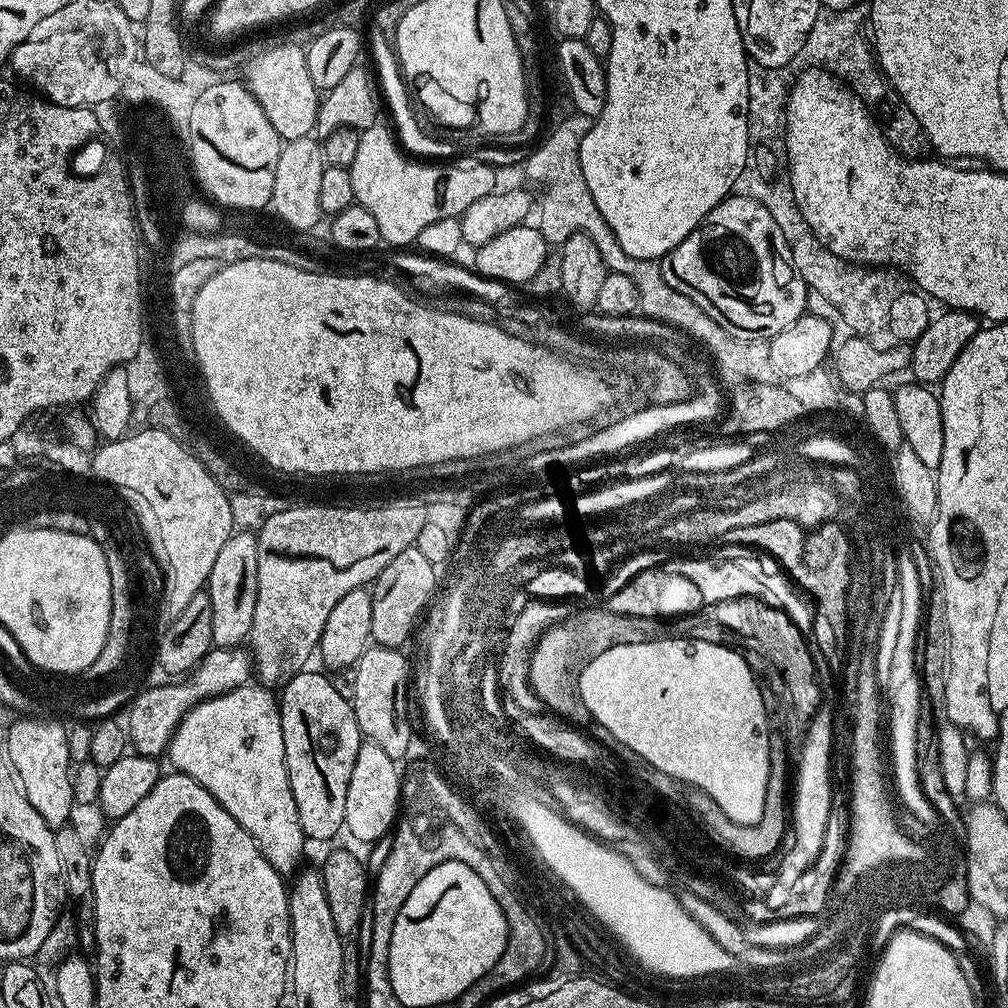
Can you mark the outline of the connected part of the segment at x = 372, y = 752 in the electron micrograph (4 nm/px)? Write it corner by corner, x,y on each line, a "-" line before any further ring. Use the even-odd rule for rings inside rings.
361,743
358,758
354,758
354,771
346,789
346,818
344,828
356,840
380,840
393,831
400,806
401,773
396,772
397,761
382,746

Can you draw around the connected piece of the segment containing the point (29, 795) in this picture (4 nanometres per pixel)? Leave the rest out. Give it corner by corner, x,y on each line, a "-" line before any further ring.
16,718
6,729
10,762
14,762
14,770
18,770
18,778
22,778
22,786
26,790
26,798
38,814
42,814
42,822
54,830
63,828
69,823
74,809
72,796
74,772
70,752
67,750
67,727
55,724
52,720
36,720
37,718

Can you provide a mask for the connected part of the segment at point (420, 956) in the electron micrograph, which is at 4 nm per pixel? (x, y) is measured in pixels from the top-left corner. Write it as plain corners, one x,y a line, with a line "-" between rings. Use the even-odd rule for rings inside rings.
442,862
442,867
423,880
410,893
410,898
398,910
398,918
394,922
394,934
390,938
389,980
398,1001
411,1005
412,1000
449,1000
455,1002
460,995
486,970
490,970
502,958
502,950
508,941
508,927
504,912
494,902
494,894
470,870
470,866
462,866
462,862

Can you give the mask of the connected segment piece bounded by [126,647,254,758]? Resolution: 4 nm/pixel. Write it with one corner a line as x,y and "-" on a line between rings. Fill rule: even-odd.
213,647
212,651
183,678
168,682
172,684
160,684
157,688
148,688
144,693
141,691
131,701
127,709
128,720
126,719
126,731
135,755
156,758
159,757
159,752
160,755
167,753
168,744
176,732
176,727
195,704
201,704
211,696
224,696
230,690
241,688
249,683
253,676
252,657
243,647

